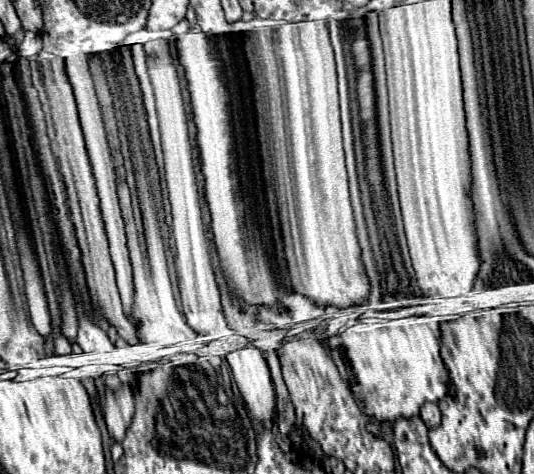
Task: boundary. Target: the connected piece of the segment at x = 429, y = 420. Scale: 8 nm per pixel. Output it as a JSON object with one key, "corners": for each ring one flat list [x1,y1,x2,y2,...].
{"corners":[[425,402,425,404,421,406,421,420,425,422,427,428,435,428,435,426,441,422,439,406,433,404,433,402]]}

